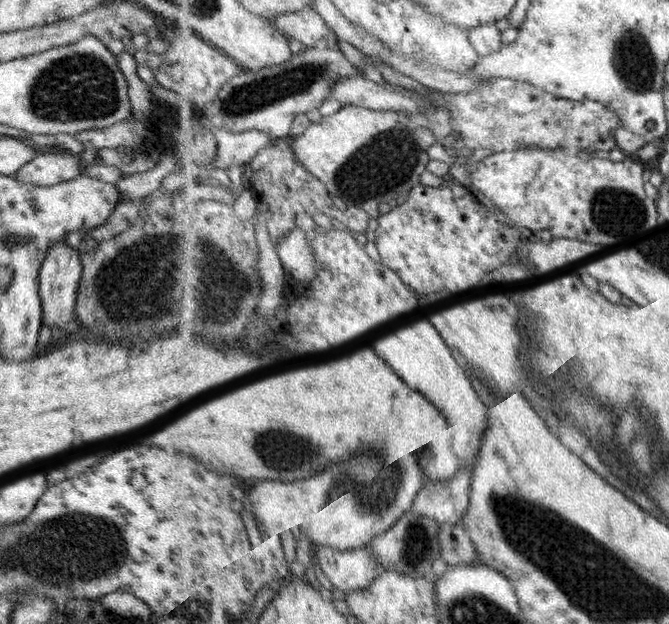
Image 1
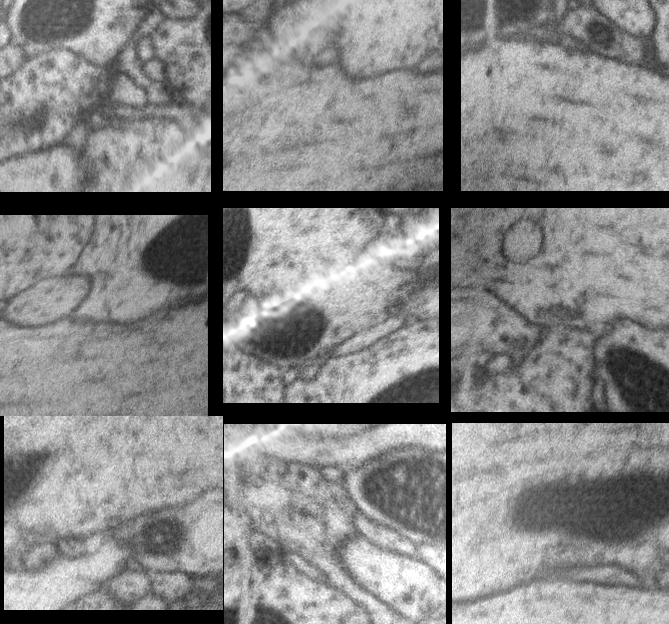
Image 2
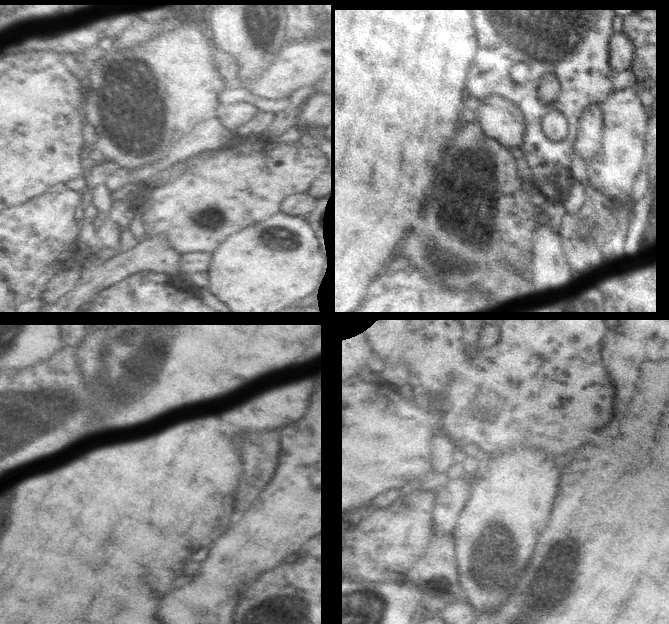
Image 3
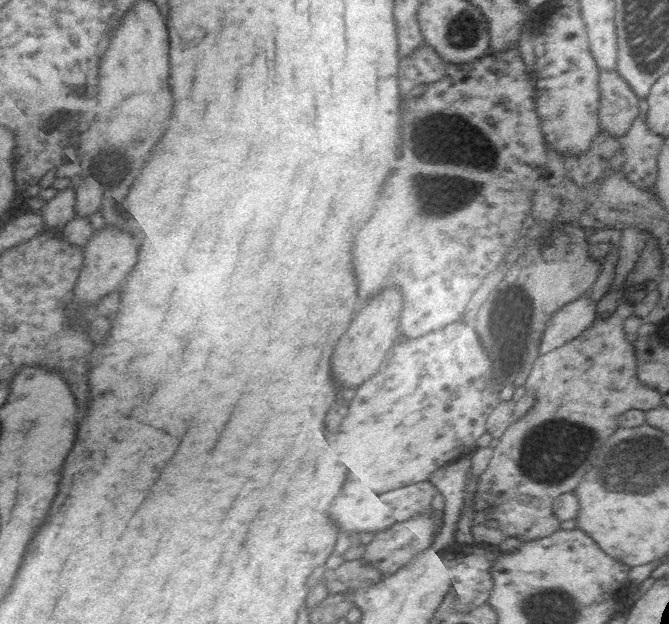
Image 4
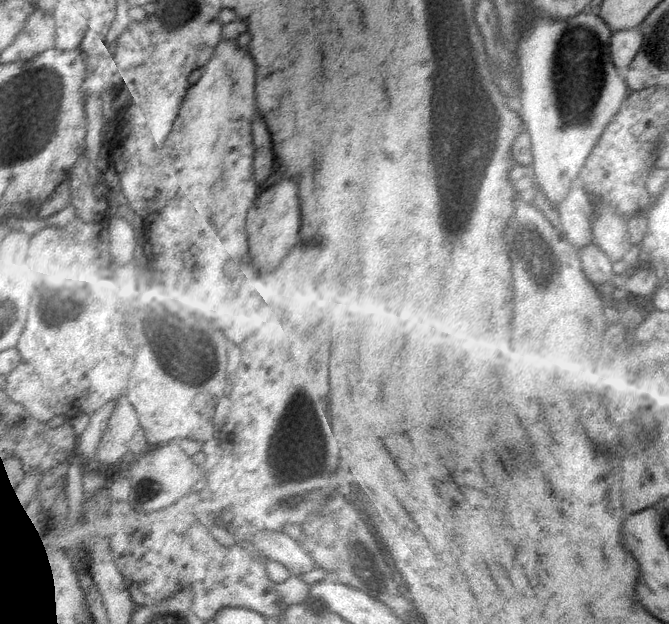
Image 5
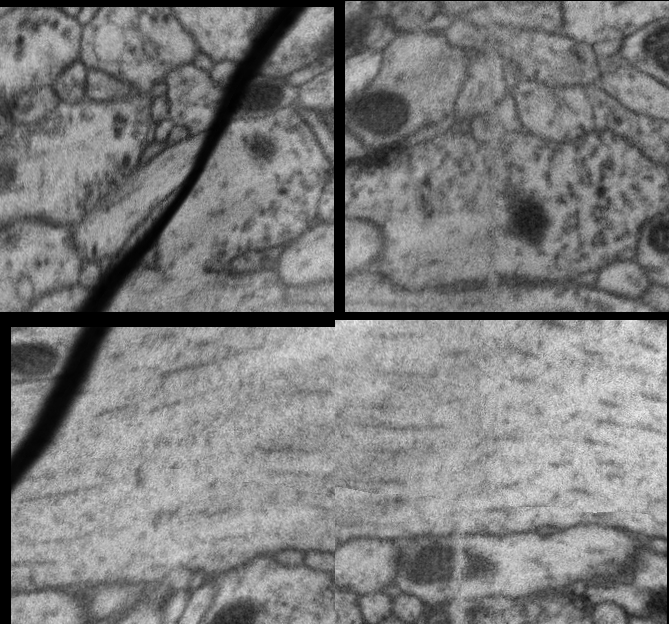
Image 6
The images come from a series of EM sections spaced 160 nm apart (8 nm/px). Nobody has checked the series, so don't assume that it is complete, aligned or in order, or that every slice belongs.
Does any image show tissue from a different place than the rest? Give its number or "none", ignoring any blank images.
none

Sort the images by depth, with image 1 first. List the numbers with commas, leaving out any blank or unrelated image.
1, 3, 5, 2, 4, 6

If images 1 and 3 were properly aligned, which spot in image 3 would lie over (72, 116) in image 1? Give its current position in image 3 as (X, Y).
(645, 221)

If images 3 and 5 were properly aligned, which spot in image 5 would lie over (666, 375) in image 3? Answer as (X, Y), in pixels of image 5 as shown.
(523, 495)

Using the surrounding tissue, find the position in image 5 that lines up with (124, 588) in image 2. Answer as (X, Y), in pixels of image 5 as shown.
(591, 237)

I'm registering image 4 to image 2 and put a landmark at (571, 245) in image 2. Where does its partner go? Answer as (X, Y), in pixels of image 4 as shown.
(246, 19)

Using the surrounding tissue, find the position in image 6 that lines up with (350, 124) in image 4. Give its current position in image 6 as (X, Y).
(512, 334)

